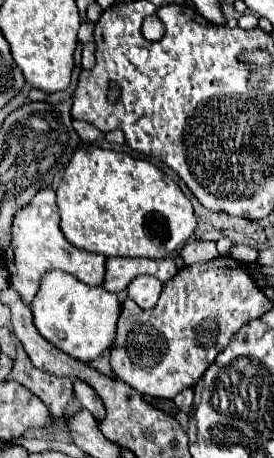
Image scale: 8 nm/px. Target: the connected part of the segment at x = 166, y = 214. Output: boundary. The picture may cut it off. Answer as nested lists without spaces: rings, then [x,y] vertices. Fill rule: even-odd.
[[[80,146],[56,192],[60,228],[70,244],[104,256],[166,258],[196,230],[196,216],[180,186],[148,160],[96,146]]]

